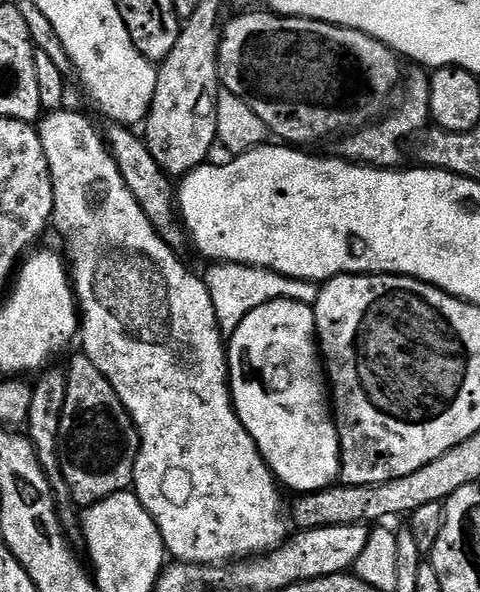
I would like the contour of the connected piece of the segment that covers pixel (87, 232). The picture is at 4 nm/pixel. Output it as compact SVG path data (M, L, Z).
M62 108L46 113L37 126L37 135L41 138L43 152L47 156L47 164L51 172L53 185L53 216L52 225L57 226L59 233L65 237L69 245L67 262L71 267L71 281L73 292L77 295L77 309L79 311L79 346L83 349L84 357L99 368L99 372L115 388L123 408L133 417L137 425L139 441L137 443L137 459L133 469L132 489L137 499L147 508L151 520L159 528L163 536L168 557L177 562L188 562L190 566L223 566L238 560L248 560L254 556L267 554L271 550L278 550L284 546L291 534L291 526L281 515L281 494L279 483L273 477L273 472L265 462L265 457L251 440L251 436L243 428L237 410L233 407L233 395L229 393L229 363L227 361L227 346L223 335L215 320L215 306L211 304L211 296L205 287L204 277L192 274L178 255L157 235L157 229L147 220L143 208L131 196L123 176L113 159L113 153L102 135L81 114L76 114L70 108Z

